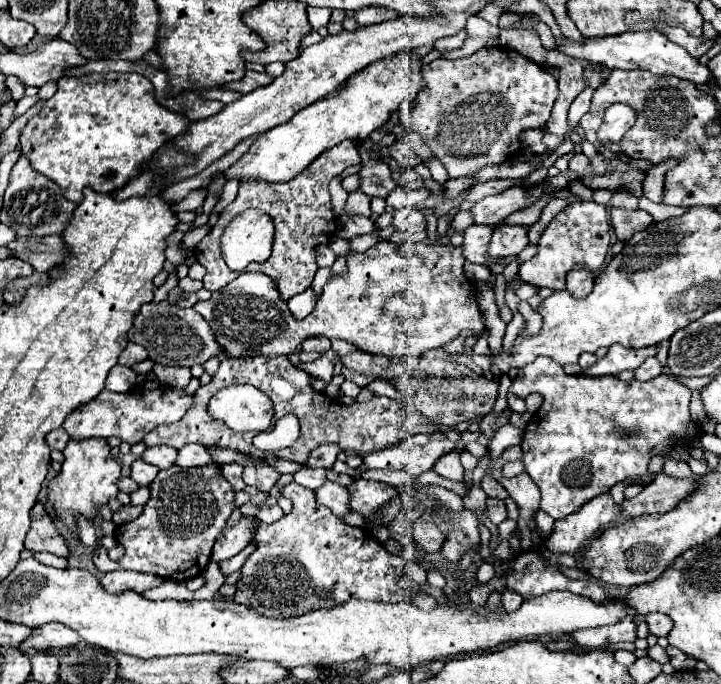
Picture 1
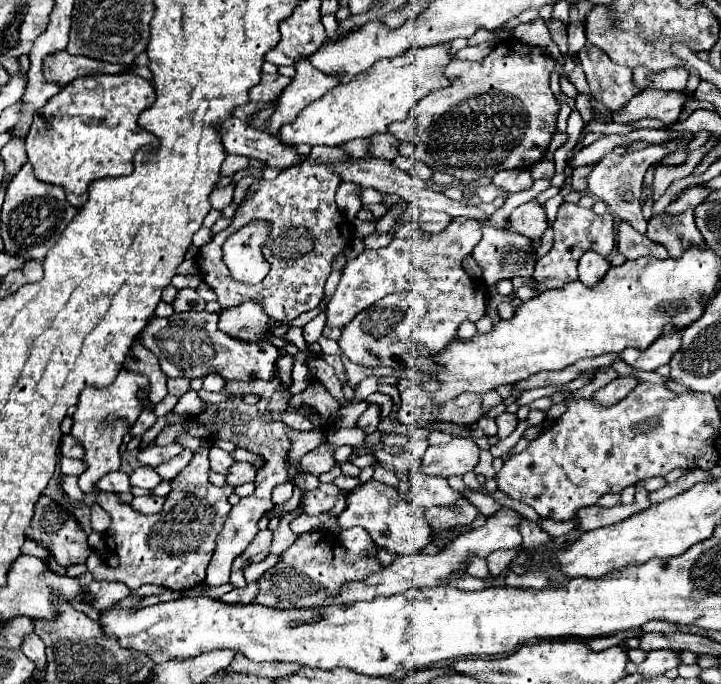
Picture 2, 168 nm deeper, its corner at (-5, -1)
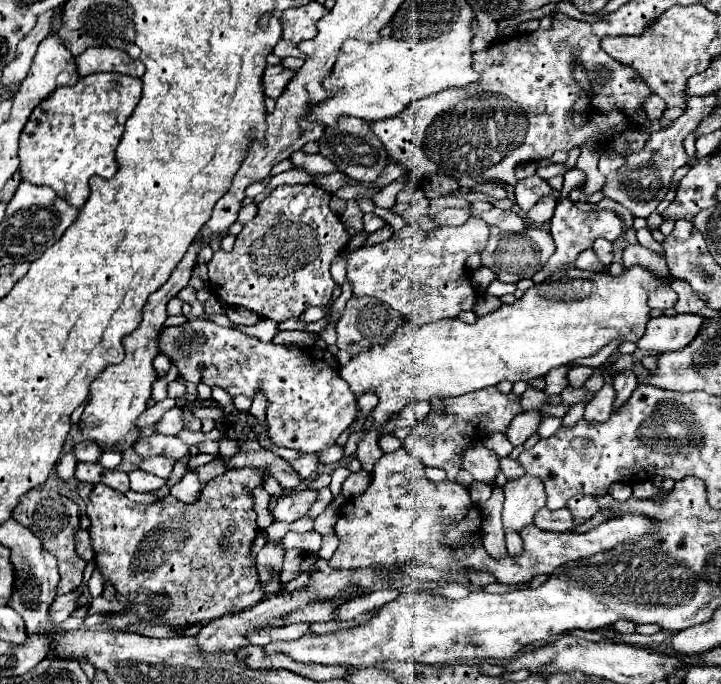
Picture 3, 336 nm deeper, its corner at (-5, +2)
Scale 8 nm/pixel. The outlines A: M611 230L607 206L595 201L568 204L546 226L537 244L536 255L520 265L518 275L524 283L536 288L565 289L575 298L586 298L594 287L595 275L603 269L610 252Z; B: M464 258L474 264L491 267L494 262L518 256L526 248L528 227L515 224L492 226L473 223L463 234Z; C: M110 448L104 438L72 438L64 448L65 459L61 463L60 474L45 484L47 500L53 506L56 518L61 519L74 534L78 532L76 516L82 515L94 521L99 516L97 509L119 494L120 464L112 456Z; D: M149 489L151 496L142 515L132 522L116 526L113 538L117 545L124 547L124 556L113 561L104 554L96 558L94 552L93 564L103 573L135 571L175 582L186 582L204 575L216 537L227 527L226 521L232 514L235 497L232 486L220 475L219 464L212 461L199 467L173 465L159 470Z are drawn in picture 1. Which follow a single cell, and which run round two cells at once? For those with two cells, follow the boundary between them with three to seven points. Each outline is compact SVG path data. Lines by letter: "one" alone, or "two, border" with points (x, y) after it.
A: two, border (596, 273), (582, 264), (577, 264), (566, 275), (565, 288)
B: two, border (493, 228), (488, 244), (488, 252), (492, 263)
C: one
D: one

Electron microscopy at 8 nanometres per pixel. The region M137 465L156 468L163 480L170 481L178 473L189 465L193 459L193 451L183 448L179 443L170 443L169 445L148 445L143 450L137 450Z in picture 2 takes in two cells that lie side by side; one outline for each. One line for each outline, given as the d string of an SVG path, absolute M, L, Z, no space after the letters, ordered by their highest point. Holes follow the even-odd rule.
M170 443L169 445L148 445L143 450L137 450L134 456L137 455L137 465L149 466L153 468L159 467L162 463L169 461L169 459L179 455L183 451L183 446L179 443Z
M184 448L179 455L175 455L175 457L169 459L169 461L162 463L156 470L158 470L163 480L170 481L170 479L174 479L186 465L189 465L189 462L193 459L193 455L193 451Z

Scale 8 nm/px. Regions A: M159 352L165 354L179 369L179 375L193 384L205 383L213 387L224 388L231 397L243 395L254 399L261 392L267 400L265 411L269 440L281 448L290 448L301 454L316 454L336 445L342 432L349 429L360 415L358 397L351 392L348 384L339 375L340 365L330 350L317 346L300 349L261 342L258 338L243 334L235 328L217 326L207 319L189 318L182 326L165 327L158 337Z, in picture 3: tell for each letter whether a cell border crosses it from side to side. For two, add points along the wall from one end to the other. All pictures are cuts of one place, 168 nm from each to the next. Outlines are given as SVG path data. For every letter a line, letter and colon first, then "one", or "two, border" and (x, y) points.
A: one

